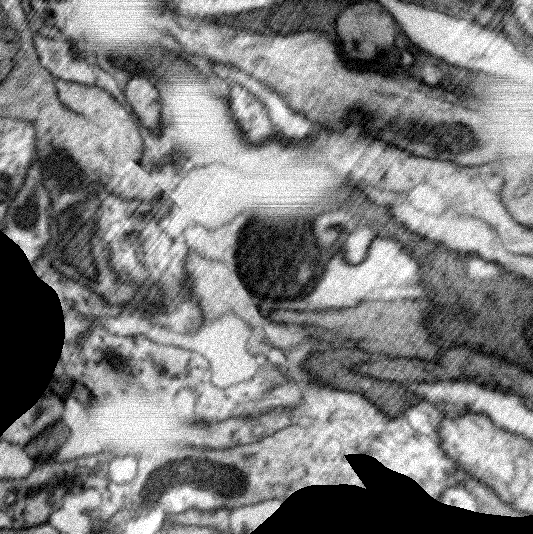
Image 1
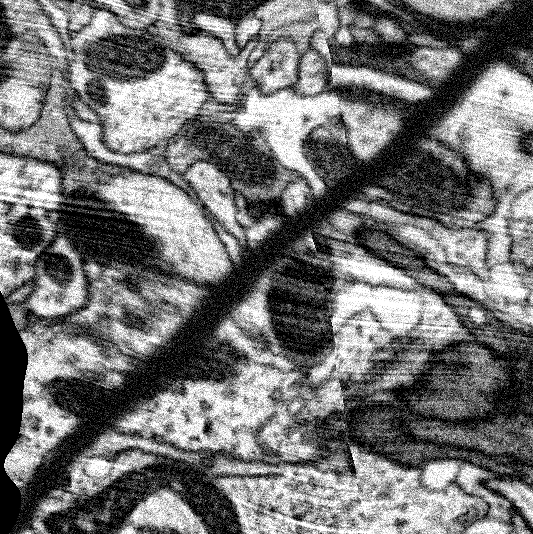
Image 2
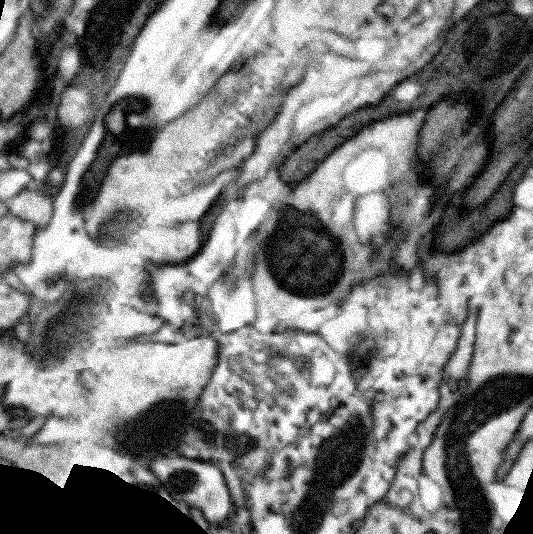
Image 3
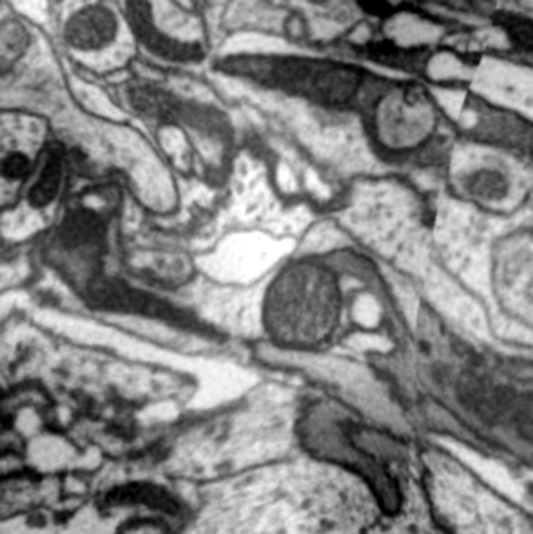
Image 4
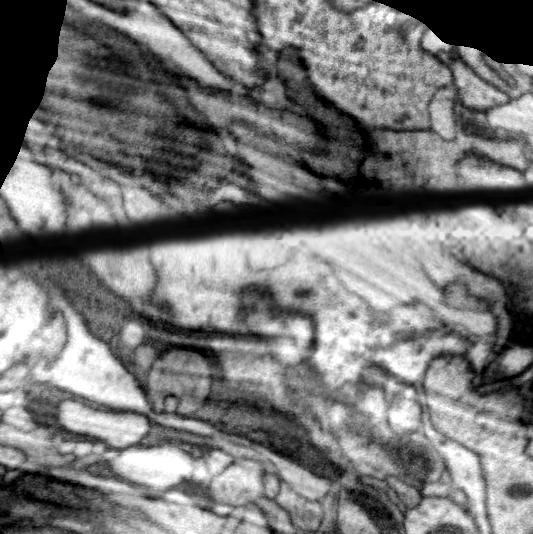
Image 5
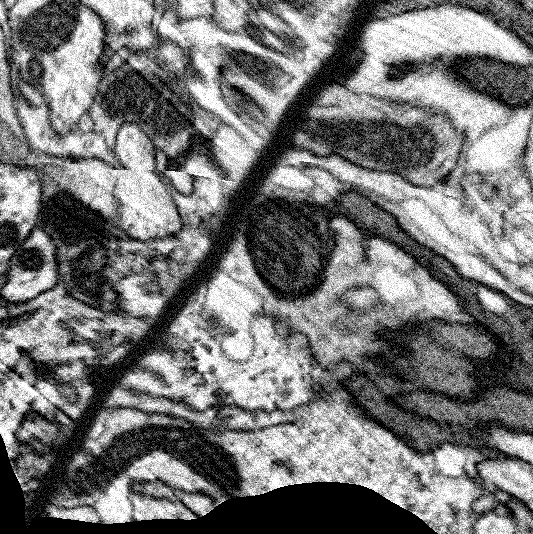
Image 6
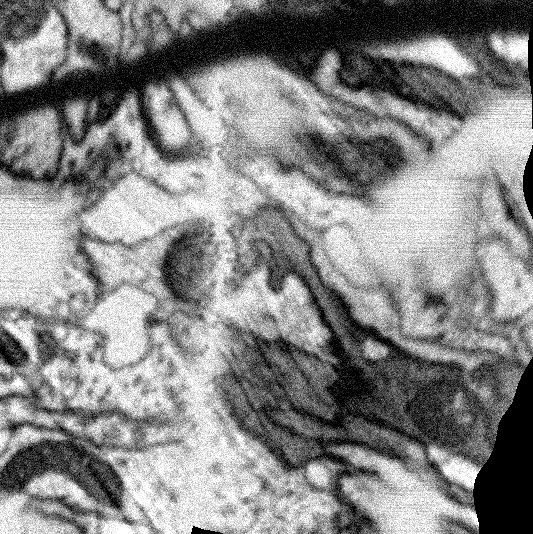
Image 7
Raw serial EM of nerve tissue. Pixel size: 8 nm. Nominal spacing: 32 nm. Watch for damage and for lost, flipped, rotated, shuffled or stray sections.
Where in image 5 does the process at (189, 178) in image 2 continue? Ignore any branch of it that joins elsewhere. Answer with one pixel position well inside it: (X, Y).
(404, 415)

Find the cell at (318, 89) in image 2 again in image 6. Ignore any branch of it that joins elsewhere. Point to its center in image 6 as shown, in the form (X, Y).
(230, 8)

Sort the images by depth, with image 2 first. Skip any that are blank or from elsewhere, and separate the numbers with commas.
2, 3, 6, 7, 1, 4, 5

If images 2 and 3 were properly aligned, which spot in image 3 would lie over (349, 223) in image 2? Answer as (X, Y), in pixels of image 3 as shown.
(277, 180)

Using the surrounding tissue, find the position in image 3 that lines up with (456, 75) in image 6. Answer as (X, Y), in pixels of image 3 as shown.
(213, 36)

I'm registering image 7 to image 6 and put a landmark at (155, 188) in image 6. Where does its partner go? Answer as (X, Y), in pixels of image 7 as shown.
(51, 129)

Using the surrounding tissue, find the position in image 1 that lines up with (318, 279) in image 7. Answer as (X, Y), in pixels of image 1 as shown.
(408, 226)

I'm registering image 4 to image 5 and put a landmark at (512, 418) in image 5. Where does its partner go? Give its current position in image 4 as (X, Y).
(74, 144)

